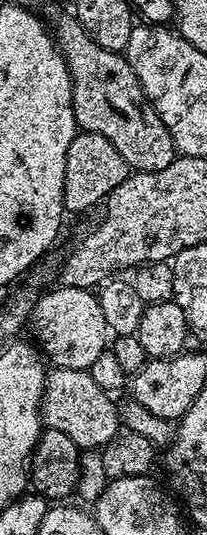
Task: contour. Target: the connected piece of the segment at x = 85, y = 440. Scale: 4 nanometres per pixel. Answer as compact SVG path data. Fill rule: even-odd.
M54 367L47 375L47 383L43 389L43 409L41 417L50 429L57 432L65 432L73 444L79 446L80 451L95 452L110 444L121 430L119 412L116 403L111 403L112 395L108 391L97 388L93 376L86 370L74 370L73 368Z

